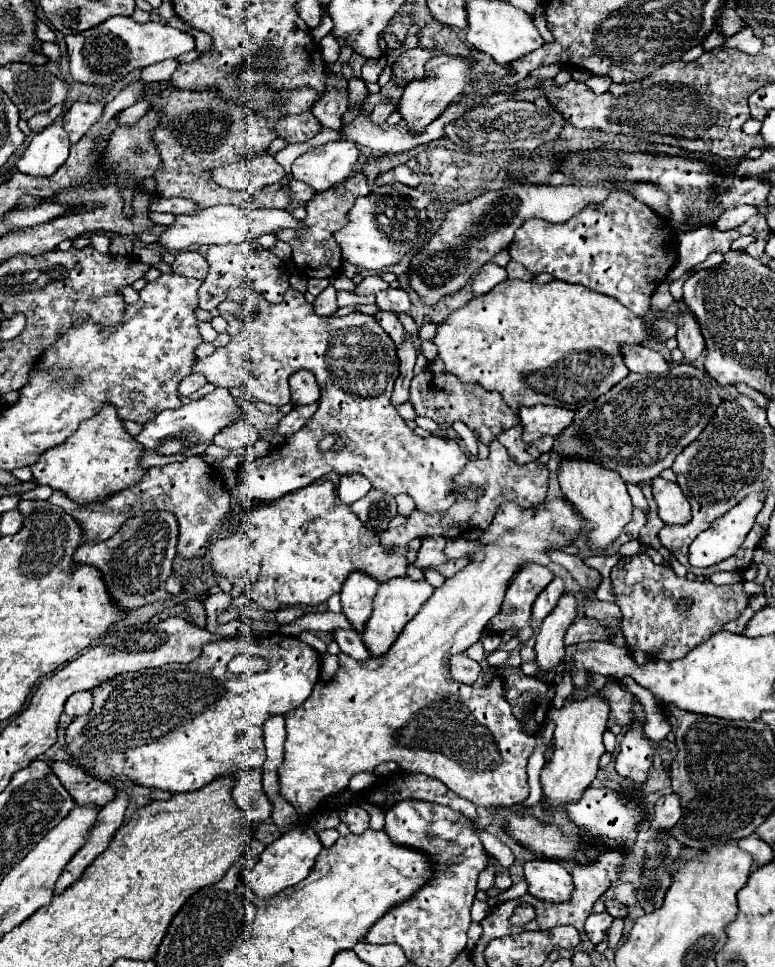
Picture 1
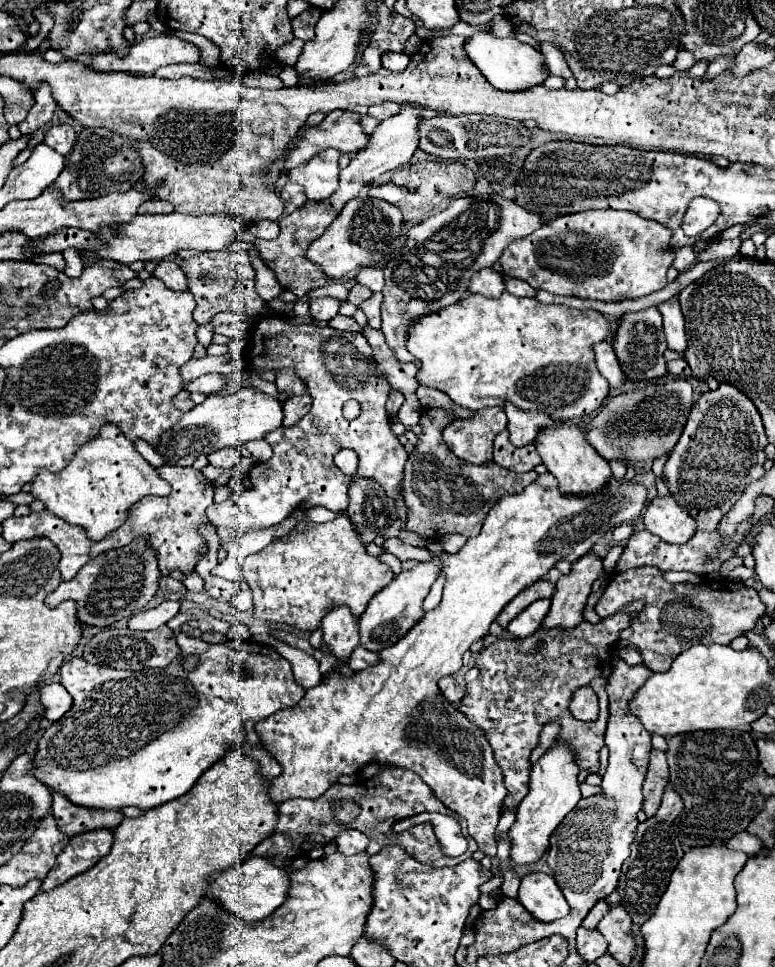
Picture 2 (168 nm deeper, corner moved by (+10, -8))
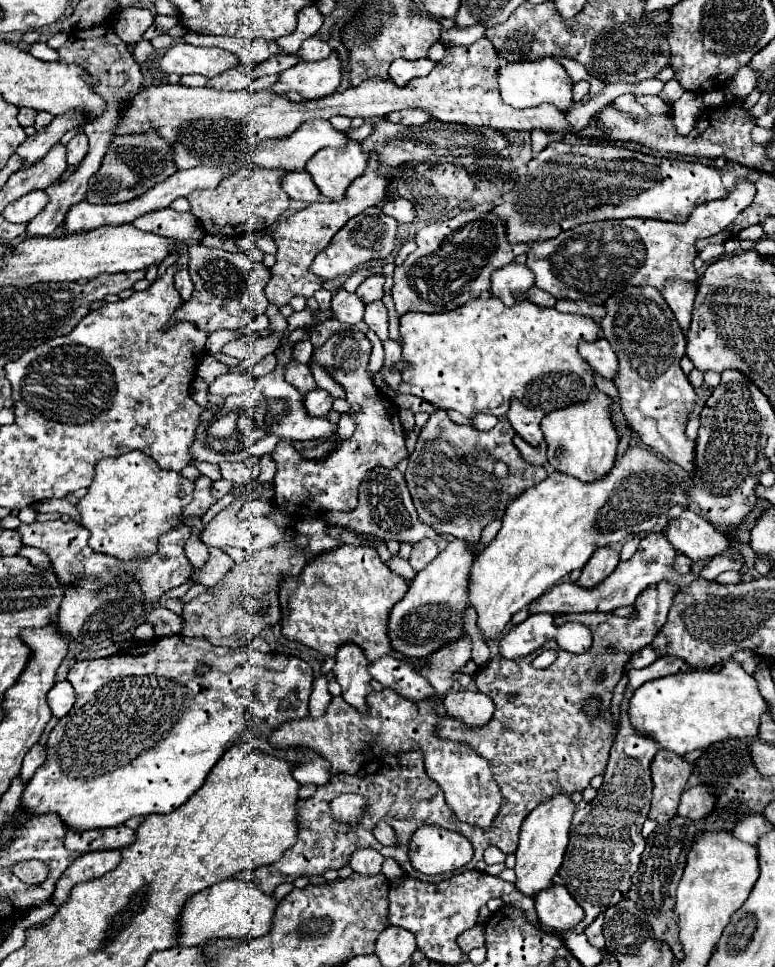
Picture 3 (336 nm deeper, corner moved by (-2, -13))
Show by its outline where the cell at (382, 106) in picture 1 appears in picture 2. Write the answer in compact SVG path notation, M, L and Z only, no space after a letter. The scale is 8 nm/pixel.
M385 102L385 104L375 104L375 106L369 106L367 114L377 118L379 122L381 120L387 120L391 118L395 112L399 112L399 104L393 104L393 102Z

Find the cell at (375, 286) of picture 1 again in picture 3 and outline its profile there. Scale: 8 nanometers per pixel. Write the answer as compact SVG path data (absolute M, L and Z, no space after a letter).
M373 275L369 279L365 279L359 287L357 287L357 295L363 303L371 303L371 301L377 301L383 297L383 283L385 283L385 277L383 275Z

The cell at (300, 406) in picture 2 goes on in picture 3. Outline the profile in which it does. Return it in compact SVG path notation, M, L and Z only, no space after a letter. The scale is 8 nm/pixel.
M319 387L305 395L305 409L313 417L327 415L331 411L331 407L333 407L333 397L327 391L319 389Z

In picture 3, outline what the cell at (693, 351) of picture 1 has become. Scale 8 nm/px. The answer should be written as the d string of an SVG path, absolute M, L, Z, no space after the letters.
M669 281L661 293L667 305L671 307L671 311L675 313L681 329L687 331L691 321L693 301L697 295L697 281Z

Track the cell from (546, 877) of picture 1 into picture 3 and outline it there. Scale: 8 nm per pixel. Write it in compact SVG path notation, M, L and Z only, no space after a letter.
M553 885L535 897L539 921L553 929L573 929L583 917L583 909L563 885Z

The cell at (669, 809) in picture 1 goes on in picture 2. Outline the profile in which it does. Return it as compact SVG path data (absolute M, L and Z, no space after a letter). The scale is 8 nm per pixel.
M667 790L663 794L657 816L663 818L663 820L675 820L681 814L681 810L683 810L683 800L679 798L679 794L675 790Z

